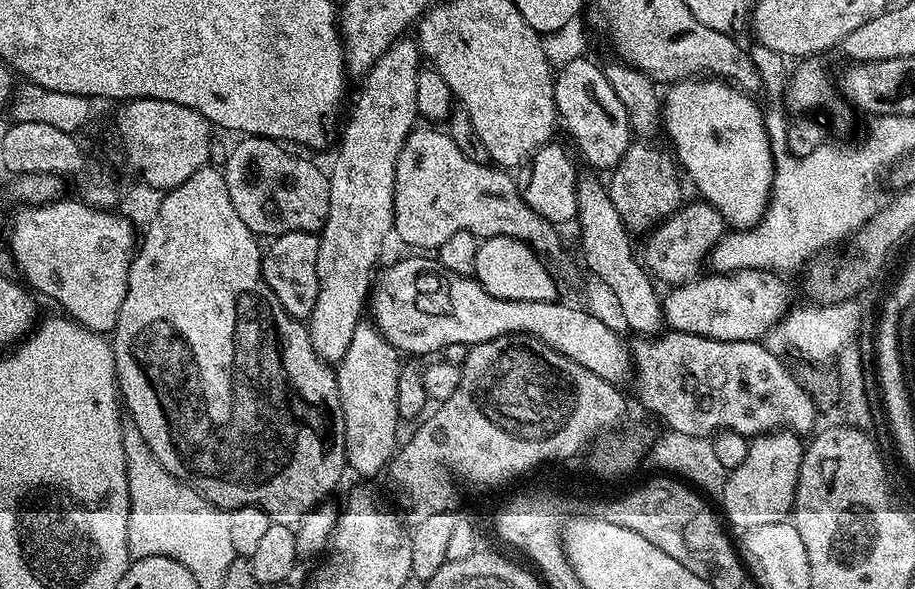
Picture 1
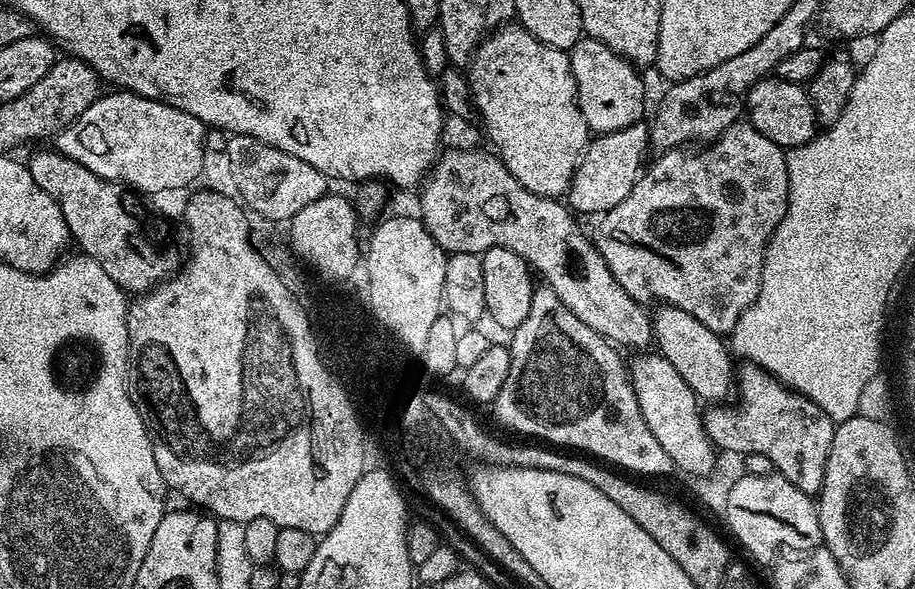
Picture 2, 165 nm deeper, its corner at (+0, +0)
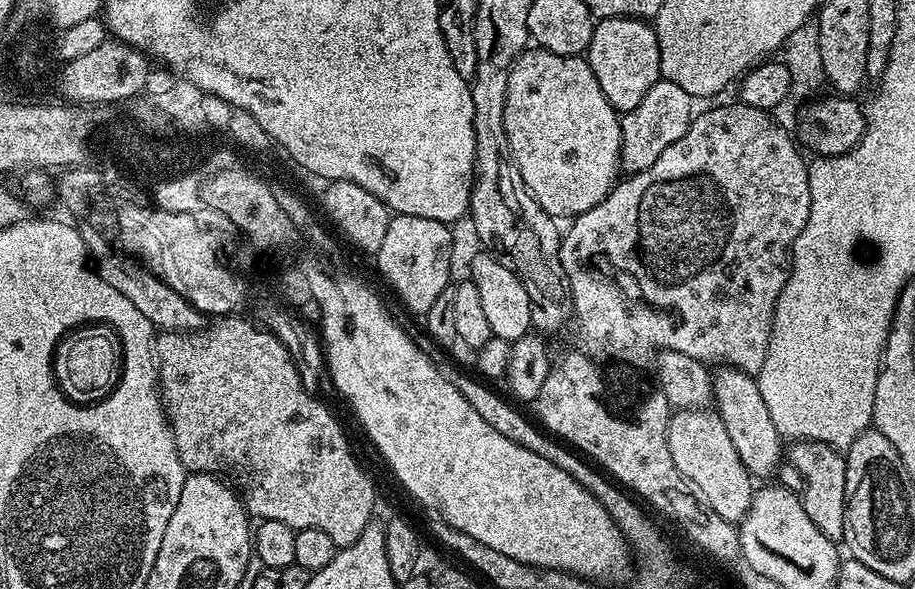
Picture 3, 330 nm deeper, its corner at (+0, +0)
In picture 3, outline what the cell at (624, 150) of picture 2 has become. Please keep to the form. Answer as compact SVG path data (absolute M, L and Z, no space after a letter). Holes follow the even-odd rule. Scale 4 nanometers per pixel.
M661 78L634 106L634 110L623 113L620 118L620 129L622 130L622 142L620 143L620 166L619 171L624 174L650 170L654 162L662 155L666 146L674 146L682 134L692 124L694 111L692 112L694 97L686 94L682 86L674 86L674 82Z

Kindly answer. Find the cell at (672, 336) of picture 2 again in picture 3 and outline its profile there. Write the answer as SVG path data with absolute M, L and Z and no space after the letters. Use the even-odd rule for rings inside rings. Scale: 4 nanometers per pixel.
M727 366L717 367L711 375L714 411L722 418L722 426L726 426L726 435L730 437L734 450L738 450L742 466L746 466L749 476L757 481L767 481L764 480L767 476L775 477L782 463L782 437L774 426L774 418L770 418L770 410L766 410L762 390L758 390L756 385L756 376Z

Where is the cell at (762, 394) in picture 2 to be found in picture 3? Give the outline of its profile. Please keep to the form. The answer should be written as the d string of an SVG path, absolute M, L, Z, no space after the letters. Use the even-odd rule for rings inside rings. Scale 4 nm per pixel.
M797 440L791 445L792 449L787 449L786 460L794 466L794 470L798 470L798 474L802 474L804 479L804 491L802 499L804 501L804 509L810 517L810 522L814 522L814 526L818 526L818 530L822 530L822 534L826 534L826 538L840 542L844 538L844 515L846 514L846 456L841 449L831 448L828 444L822 442L814 442L813 440Z

